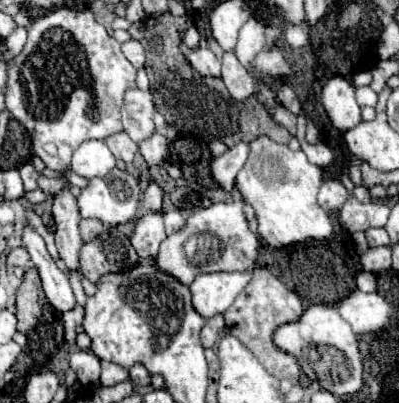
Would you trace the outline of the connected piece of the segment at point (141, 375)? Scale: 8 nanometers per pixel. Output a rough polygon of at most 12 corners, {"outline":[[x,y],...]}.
{"outline":[[139,363],[129,369],[133,385],[147,387],[149,373]]}

